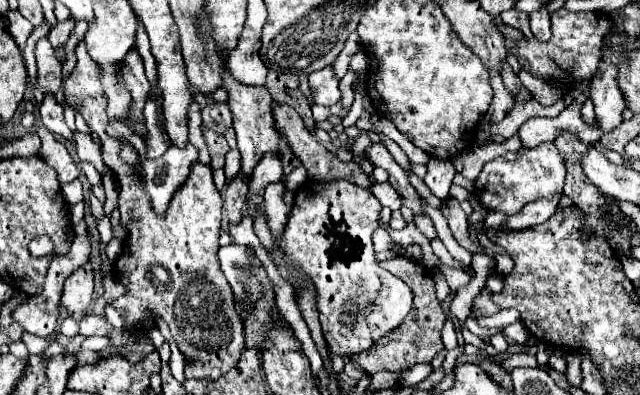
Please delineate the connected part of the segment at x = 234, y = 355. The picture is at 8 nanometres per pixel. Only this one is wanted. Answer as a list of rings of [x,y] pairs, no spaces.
[[[84,40],[78,42],[76,48],[76,56],[78,62],[72,70],[72,74],[64,80],[64,96],[66,96],[66,104],[74,108],[74,112],[78,112],[86,124],[98,134],[98,138],[102,140],[102,158],[104,164],[116,172],[118,178],[118,208],[122,214],[122,224],[128,230],[124,248],[120,258],[114,262],[114,272],[118,276],[118,280],[128,288],[128,294],[114,300],[114,308],[120,310],[124,308],[128,314],[128,326],[132,332],[146,332],[150,328],[156,328],[156,318],[160,316],[170,332],[172,338],[176,340],[178,348],[182,350],[182,354],[186,358],[196,358],[196,362],[192,366],[186,366],[186,378],[220,378],[224,372],[228,372],[232,366],[236,366],[236,362],[240,360],[240,354],[244,350],[244,330],[242,330],[242,320],[240,314],[234,308],[234,298],[232,298],[232,288],[226,282],[220,264],[218,264],[218,256],[216,250],[220,248],[218,244],[218,230],[220,230],[220,212],[222,212],[222,198],[220,192],[216,190],[214,182],[212,182],[212,168],[208,164],[202,162],[194,162],[190,168],[190,174],[186,178],[186,182],[174,192],[174,196],[168,202],[168,208],[164,214],[156,214],[152,208],[152,200],[144,188],[144,180],[142,176],[130,168],[128,164],[124,164],[124,160],[120,158],[120,150],[122,146],[118,146],[116,138],[110,138],[106,134],[106,124],[108,124],[108,96],[104,94],[104,90],[100,88],[100,78],[102,78],[102,70],[100,66],[90,58],[90,54],[86,52],[86,44]]]

